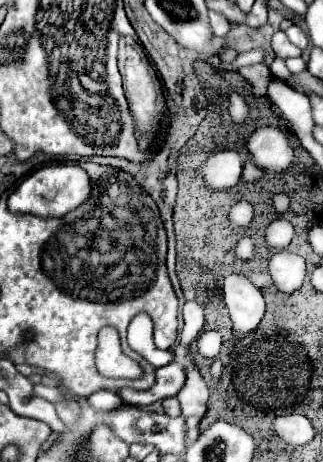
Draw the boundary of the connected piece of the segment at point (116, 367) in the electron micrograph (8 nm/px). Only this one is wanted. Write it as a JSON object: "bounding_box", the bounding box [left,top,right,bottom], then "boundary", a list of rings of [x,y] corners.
{"bounding_box":[96,327,144,379],"boundary":[[[104,327],[98,335],[98,351],[96,351],[96,367],[106,377],[124,377],[124,379],[140,379],[144,375],[144,369],[122,353],[120,339],[112,327]]]}

